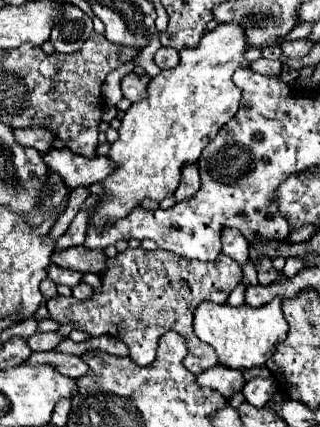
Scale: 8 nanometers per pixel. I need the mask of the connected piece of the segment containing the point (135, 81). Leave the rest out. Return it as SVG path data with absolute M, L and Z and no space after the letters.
M129 72L127 76L123 76L121 80L121 90L123 90L123 96L131 102L139 102L147 96L147 82L149 82L149 76L143 74L135 74L135 72Z

